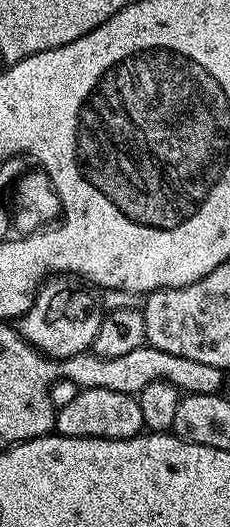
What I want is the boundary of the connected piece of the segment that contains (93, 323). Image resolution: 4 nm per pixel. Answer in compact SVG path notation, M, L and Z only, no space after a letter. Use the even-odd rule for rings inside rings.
M43 288L36 293L35 301L18 319L17 329L26 342L30 342L36 350L53 358L68 358L73 354L82 354L91 350L93 340L97 336L97 328L101 328L105 310L98 301L91 298L74 298L67 290L47 290Z

